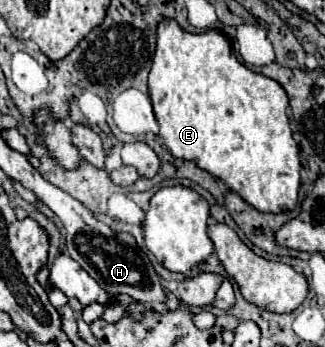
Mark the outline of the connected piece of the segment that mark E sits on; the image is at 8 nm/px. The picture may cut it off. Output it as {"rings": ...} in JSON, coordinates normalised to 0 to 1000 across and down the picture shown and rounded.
{"rings":[[[502,58],[483,86],[483,144],[458,207],[458,271],[495,369],[489,392],[538,455],[600,467],[668,507],[797,611],[895,611],[914,594],[926,461],[889,363],[883,265],[840,225],[791,213],[735,179],[711,121],[674,86],[588,98],[538,58]]]}

